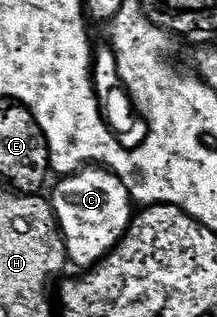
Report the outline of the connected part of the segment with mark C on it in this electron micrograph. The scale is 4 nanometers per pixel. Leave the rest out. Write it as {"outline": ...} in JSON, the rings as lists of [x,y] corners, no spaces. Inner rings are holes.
{"outline":[[[83,167],[76,173],[65,174],[59,181],[62,182],[48,200],[66,244],[66,256],[71,266],[79,265],[79,270],[89,271],[117,247],[130,226],[130,192],[115,173],[101,167]]]}

